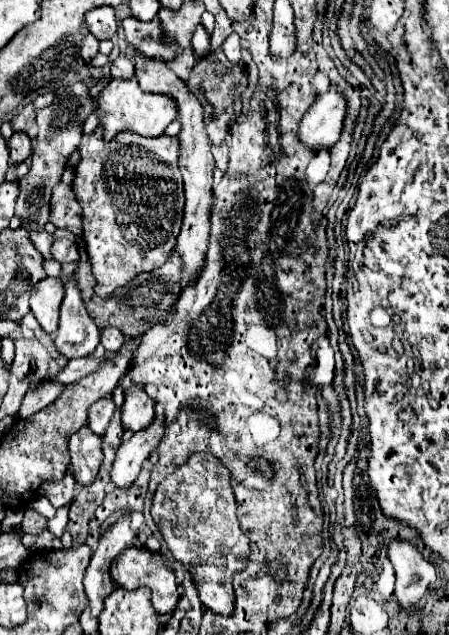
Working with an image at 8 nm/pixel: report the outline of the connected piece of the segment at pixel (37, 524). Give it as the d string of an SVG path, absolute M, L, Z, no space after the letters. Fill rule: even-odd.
M26 509L24 519L22 519L22 531L24 531L24 533L38 535L38 533L42 533L42 531L46 529L46 523L48 523L46 517L40 517L40 515L34 513L32 509Z

